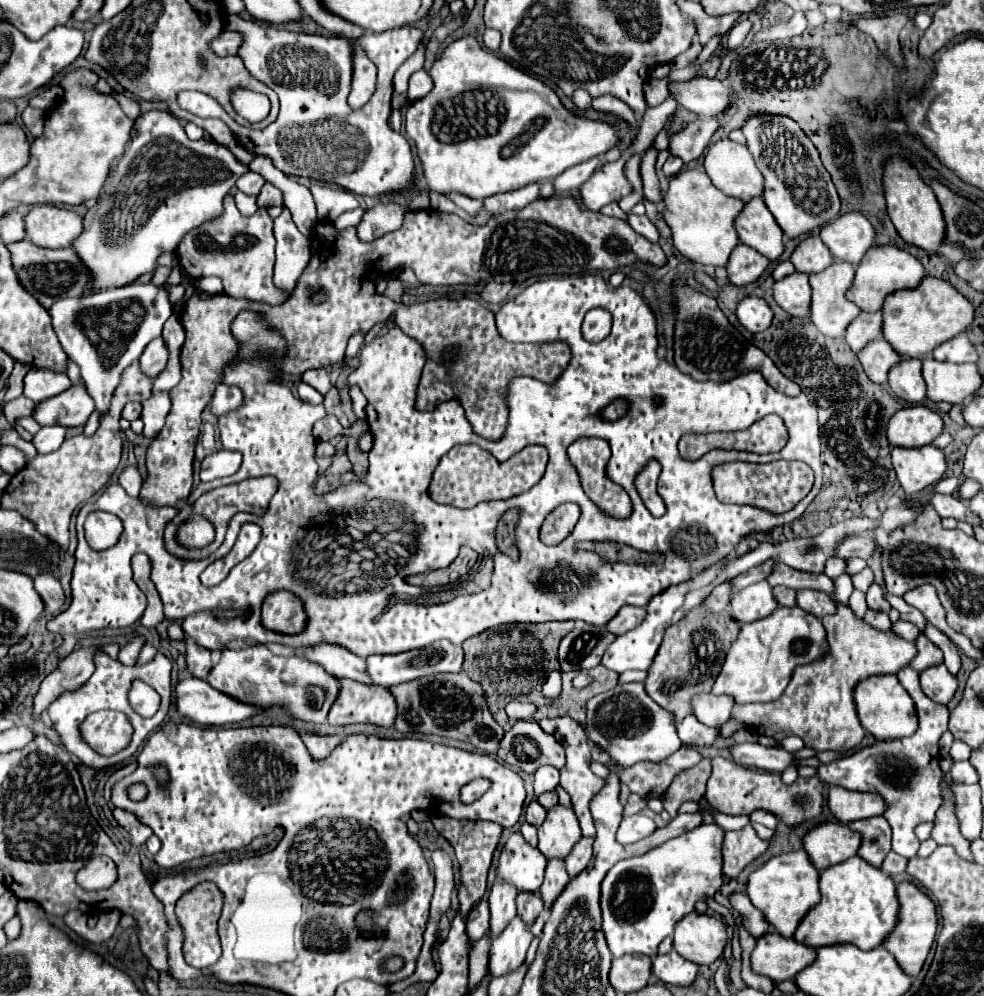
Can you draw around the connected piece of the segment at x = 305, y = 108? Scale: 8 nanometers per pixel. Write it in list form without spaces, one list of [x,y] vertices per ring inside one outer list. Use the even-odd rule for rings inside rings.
[[[227,16],[225,20],[225,30],[239,30],[241,36],[243,36],[243,44],[239,46],[239,56],[241,60],[245,62],[245,68],[257,78],[261,80],[263,84],[267,84],[269,88],[273,88],[277,94],[279,94],[279,102],[281,102],[281,110],[279,110],[279,116],[273,124],[267,126],[267,130],[241,130],[241,128],[233,128],[233,132],[237,130],[235,138],[237,142],[249,150],[251,154],[261,154],[261,156],[269,156],[275,164],[275,168],[283,170],[285,174],[295,174],[295,176],[305,176],[305,178],[313,178],[313,180],[321,180],[321,182],[329,182],[329,184],[337,184],[341,188],[347,188],[349,192],[353,194],[361,194],[361,196],[371,196],[371,198],[379,198],[379,196],[385,196],[385,194],[409,194],[411,196],[411,202],[409,202],[409,208],[411,210],[417,210],[417,208],[429,208],[429,186],[419,186],[417,178],[415,178],[415,162],[413,162],[413,152],[411,152],[411,146],[409,142],[391,130],[389,126],[389,114],[391,114],[391,94],[393,94],[393,74],[395,70],[417,50],[417,44],[423,40],[423,30],[411,26],[411,24],[405,24],[405,26],[399,26],[395,30],[387,30],[387,32],[381,32],[381,34],[365,34],[359,38],[359,44],[363,46],[363,50],[367,52],[369,60],[377,66],[377,90],[375,90],[375,98],[371,98],[361,110],[351,110],[347,106],[347,92],[349,92],[349,86],[351,86],[351,44],[345,40],[345,38],[325,38],[321,34],[303,34],[303,32],[289,32],[289,30],[283,30],[283,28],[277,28],[273,24],[265,24],[265,22],[255,22],[255,20],[243,20],[239,16]]]

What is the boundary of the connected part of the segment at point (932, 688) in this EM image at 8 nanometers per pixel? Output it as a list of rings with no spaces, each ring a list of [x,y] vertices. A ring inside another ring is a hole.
[[[935,664],[935,666],[925,668],[919,674],[919,680],[921,680],[923,692],[939,704],[947,704],[957,690],[957,678],[951,676],[943,664]]]

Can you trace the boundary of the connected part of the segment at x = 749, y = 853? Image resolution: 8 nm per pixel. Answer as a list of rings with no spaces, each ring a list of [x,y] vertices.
[[[751,826],[743,830],[725,832],[723,838],[723,872],[735,878],[749,862],[767,850],[769,842],[761,840]]]

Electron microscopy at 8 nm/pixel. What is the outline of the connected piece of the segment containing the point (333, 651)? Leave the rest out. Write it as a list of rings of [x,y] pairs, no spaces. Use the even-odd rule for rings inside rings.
[[[321,642],[319,646],[311,646],[303,650],[309,654],[309,660],[321,664],[327,672],[338,678],[349,678],[373,685],[373,682],[367,676],[366,662],[363,658],[351,654],[345,646],[337,646],[331,642]]]

